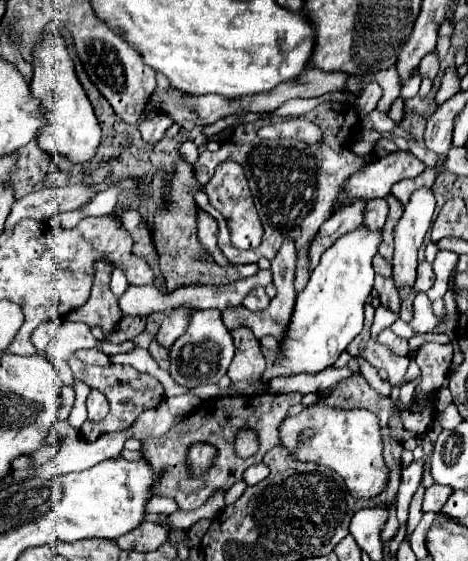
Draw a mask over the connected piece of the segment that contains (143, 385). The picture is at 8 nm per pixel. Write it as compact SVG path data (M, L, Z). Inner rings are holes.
M71 358L67 360L73 376L81 382L85 382L89 388L97 388L101 394L105 394L105 398L109 400L109 414L101 420L101 422L85 422L79 430L83 434L83 438L87 438L89 442L105 436L105 434L113 434L113 432L123 432L129 430L133 426L133 422L139 418L139 414L143 410L155 408L161 404L163 396L163 386L157 378L153 378L151 374L139 372L133 366L121 366L121 364L109 364L109 366L87 366L81 364L81 360Z

